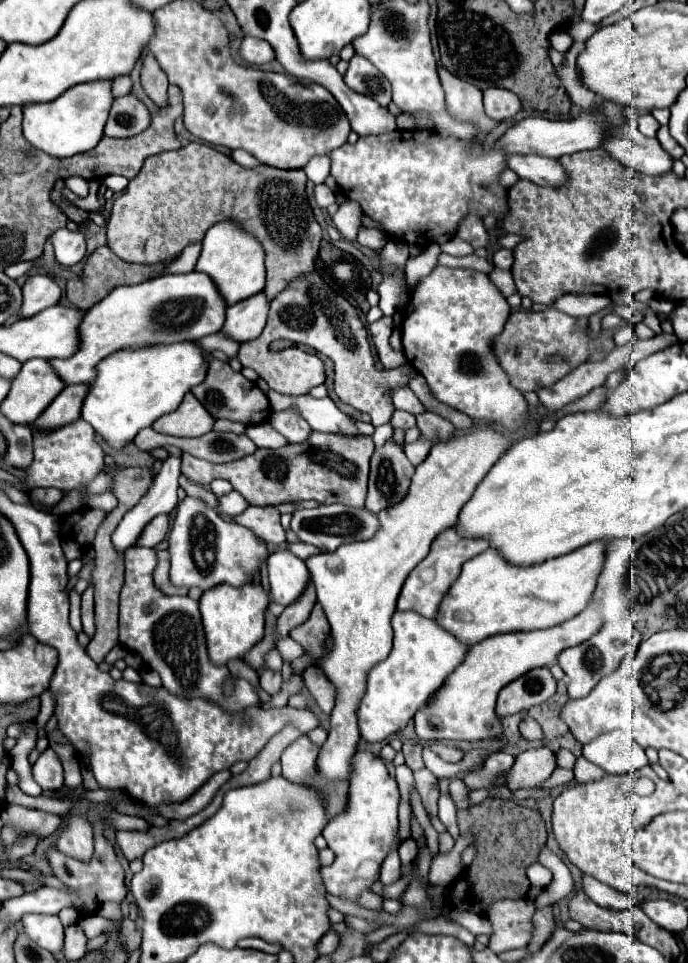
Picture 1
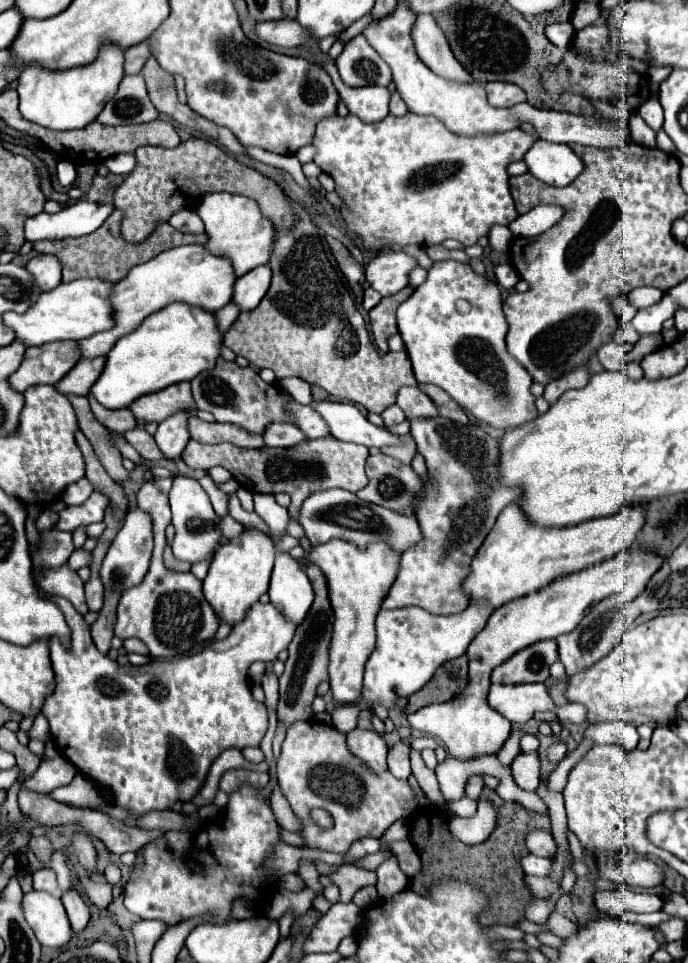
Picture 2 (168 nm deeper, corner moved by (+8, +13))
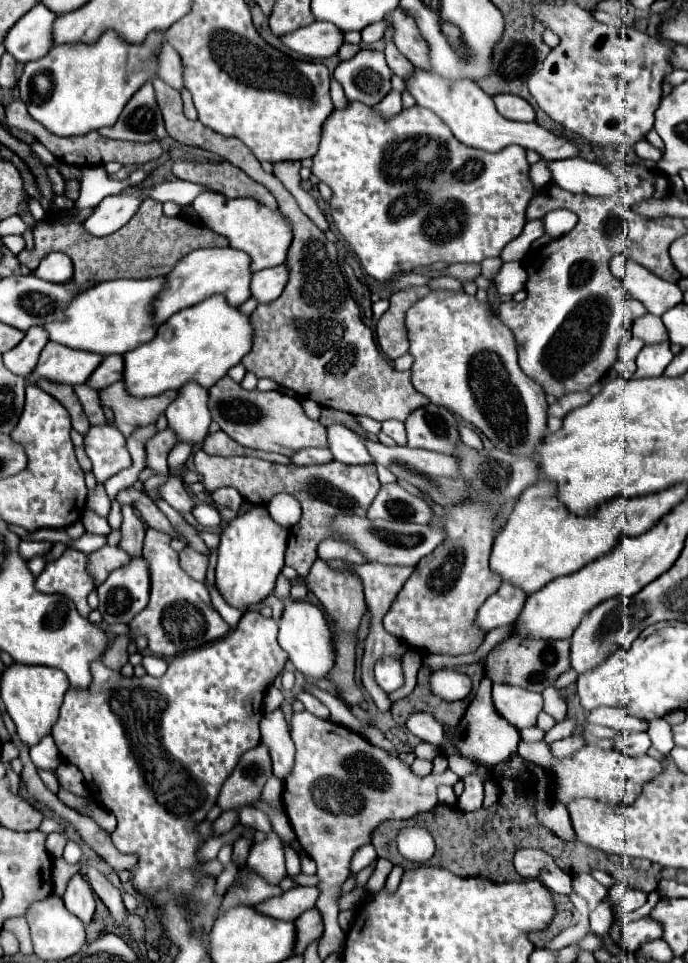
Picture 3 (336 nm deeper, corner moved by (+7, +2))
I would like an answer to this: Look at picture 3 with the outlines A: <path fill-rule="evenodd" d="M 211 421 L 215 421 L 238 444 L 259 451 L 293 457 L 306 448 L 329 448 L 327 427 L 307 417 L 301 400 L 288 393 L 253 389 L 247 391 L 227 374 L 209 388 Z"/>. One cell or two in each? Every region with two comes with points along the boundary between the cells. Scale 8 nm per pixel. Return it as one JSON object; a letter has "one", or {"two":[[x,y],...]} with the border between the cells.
{"A":"one"}

